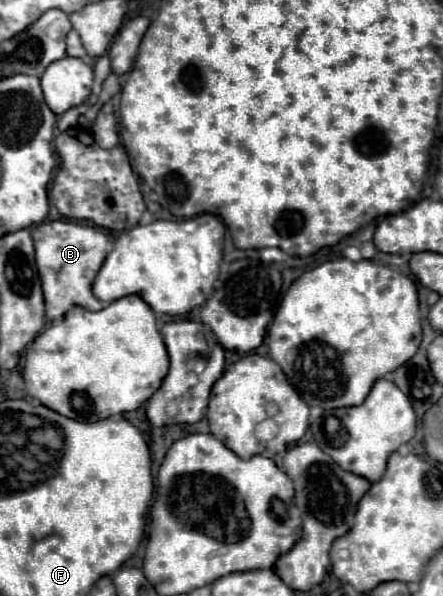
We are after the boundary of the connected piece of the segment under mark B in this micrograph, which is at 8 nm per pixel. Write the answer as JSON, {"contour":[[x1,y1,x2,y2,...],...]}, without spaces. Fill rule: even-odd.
{"contour":[[48,221,32,229,32,239,48,319,64,317,72,305,80,305,88,311,104,309,104,303,92,295,94,277,100,271,110,247,108,237,100,229,72,221]]}

